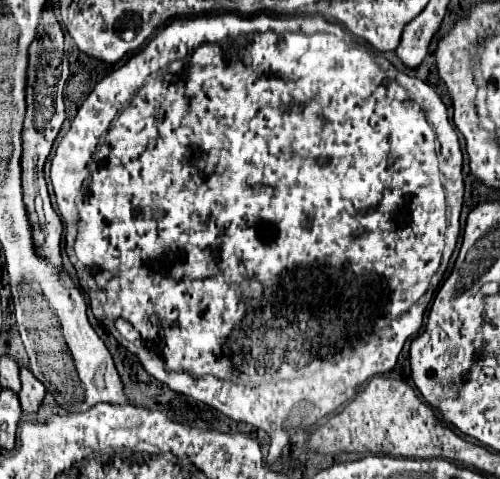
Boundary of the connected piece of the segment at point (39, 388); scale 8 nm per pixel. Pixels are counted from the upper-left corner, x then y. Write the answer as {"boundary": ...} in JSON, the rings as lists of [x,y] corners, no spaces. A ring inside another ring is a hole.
{"boundary":[[[26,367],[20,369],[20,381],[22,381],[22,391],[20,391],[18,399],[20,399],[22,411],[24,413],[38,413],[42,399],[46,395],[46,387]]]}

